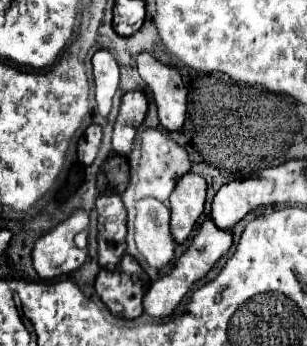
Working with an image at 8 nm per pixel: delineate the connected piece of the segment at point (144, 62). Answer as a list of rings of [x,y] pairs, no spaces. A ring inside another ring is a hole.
[[[149,53],[137,57],[137,69],[141,79],[153,91],[159,121],[167,131],[181,131],[187,119],[187,87],[177,69],[159,63]]]

